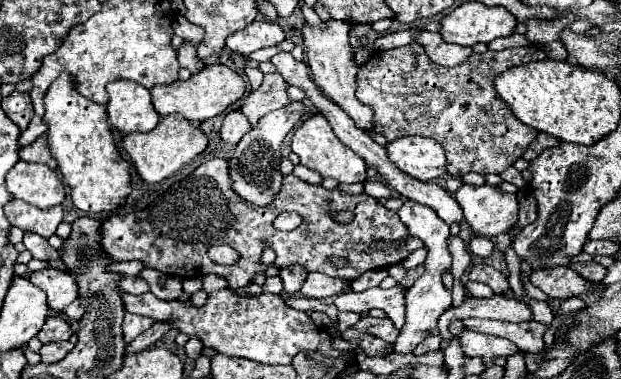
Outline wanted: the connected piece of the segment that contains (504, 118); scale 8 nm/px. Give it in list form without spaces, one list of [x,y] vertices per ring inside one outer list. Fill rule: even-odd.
[[[410,43],[398,49],[376,51],[370,55],[370,59],[358,71],[356,99],[374,111],[374,131],[384,135],[388,143],[404,135],[422,135],[438,141],[446,151],[446,173],[450,177],[462,177],[466,173],[502,173],[504,169],[514,165],[516,159],[522,157],[526,145],[534,141],[538,131],[524,125],[512,115],[506,103],[498,97],[494,89],[494,79],[510,67],[544,59],[548,59],[544,49],[536,45],[526,45],[482,54],[472,53],[468,60],[450,69],[432,63],[418,43]]]

